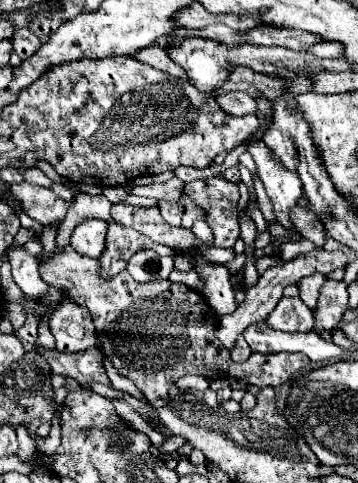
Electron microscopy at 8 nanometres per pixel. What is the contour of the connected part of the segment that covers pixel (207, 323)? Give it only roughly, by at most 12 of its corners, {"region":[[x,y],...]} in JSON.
{"region":[[71,246],[41,278],[91,312],[113,366],[155,408],[185,374],[277,388],[291,352],[233,362],[199,292],[103,282]]}

